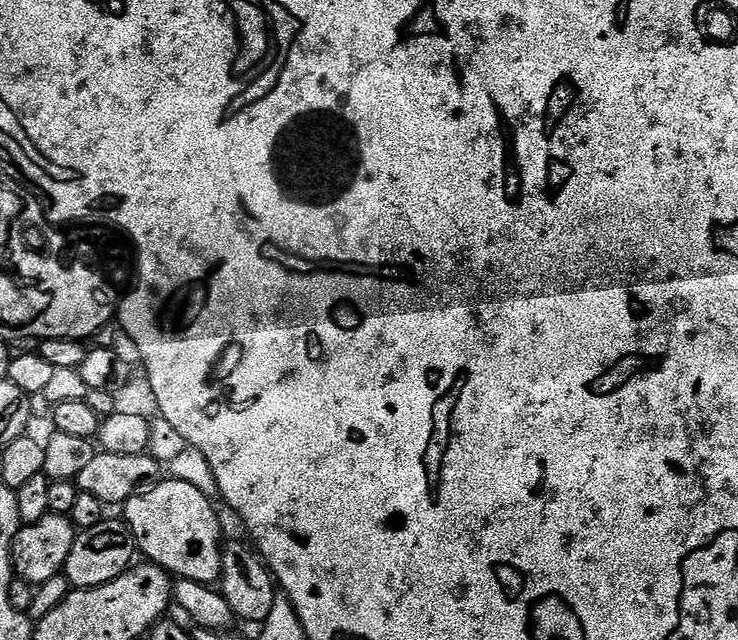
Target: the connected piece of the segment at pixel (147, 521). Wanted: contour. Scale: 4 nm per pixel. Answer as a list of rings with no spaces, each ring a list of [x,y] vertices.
[[[164,478],[150,491],[131,496],[128,503],[123,505],[122,512],[145,561],[157,564],[173,577],[215,585],[220,578],[224,550],[220,540],[220,516],[214,505],[211,499],[204,497],[202,491],[196,490],[189,482]]]

